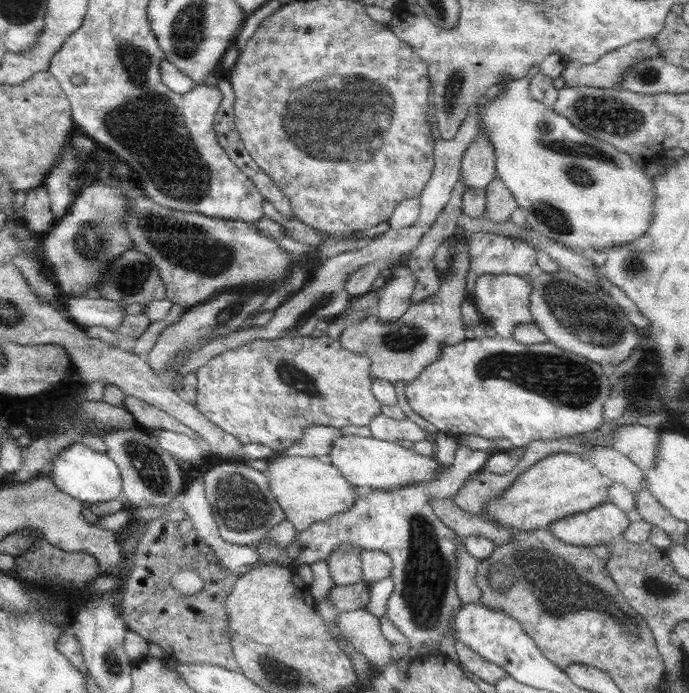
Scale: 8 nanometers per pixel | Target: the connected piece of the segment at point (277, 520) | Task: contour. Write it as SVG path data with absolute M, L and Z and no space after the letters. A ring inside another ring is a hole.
M225 462L208 469L203 480L206 499L210 504L220 537L231 544L258 546L267 538L269 530L287 520L286 514L268 485L262 471L242 462Z

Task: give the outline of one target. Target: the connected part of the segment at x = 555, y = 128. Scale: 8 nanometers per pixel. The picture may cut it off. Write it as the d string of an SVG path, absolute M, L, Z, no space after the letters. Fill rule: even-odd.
M526 76L516 78L516 80L507 85L507 90L502 95L499 95L496 99L493 98L490 103L476 108L478 109L478 113L482 115L480 133L486 133L490 137L490 141L494 143L497 159L496 174L504 181L504 185L510 189L518 206L520 205L526 210L525 218L530 228L544 236L548 236L548 238L552 238L552 240L563 242L564 246L567 246L570 250L582 252L583 254L606 251L608 248L612 248L612 246L624 246L628 242L634 242L634 240L642 238L648 232L650 222L654 218L654 185L652 185L652 179L644 170L644 165L635 162L626 152L621 152L614 145L580 131L565 116L533 100L529 94L530 82L531 78Z

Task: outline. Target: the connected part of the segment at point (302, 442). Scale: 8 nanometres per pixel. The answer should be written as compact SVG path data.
M308 426L302 432L302 438L290 448L281 452L284 456L306 456L325 459L336 438L340 438L340 428L334 426Z

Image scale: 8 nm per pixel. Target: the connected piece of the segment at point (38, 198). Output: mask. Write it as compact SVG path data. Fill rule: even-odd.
M34 187L26 192L22 215L26 227L35 233L45 234L55 224L52 206L46 187Z

